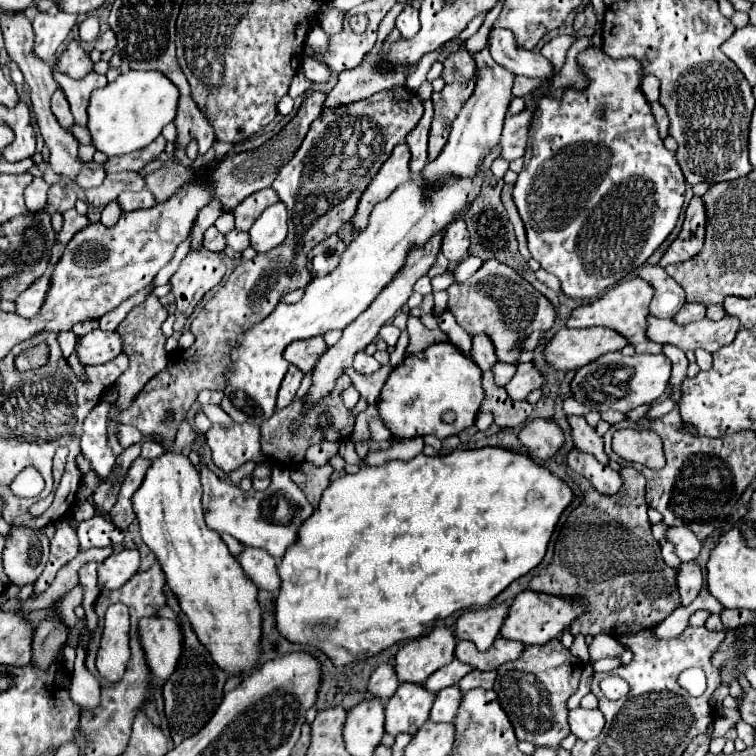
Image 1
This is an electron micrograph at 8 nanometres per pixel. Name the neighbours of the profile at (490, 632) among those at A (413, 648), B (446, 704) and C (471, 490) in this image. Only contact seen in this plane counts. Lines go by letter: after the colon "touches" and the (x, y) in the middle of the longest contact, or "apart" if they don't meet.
A: touches (454, 634)
B: apart
C: touches (476, 608)

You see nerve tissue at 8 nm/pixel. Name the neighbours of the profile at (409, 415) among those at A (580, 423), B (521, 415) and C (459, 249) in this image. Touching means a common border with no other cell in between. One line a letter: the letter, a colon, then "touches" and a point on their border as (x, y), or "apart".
A: apart
B: touches (483, 391)
C: apart

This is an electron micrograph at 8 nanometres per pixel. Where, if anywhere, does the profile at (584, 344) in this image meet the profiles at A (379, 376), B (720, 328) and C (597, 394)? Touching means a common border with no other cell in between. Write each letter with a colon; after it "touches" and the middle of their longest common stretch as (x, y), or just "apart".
A: apart
B: apart
C: touches (597, 358)

